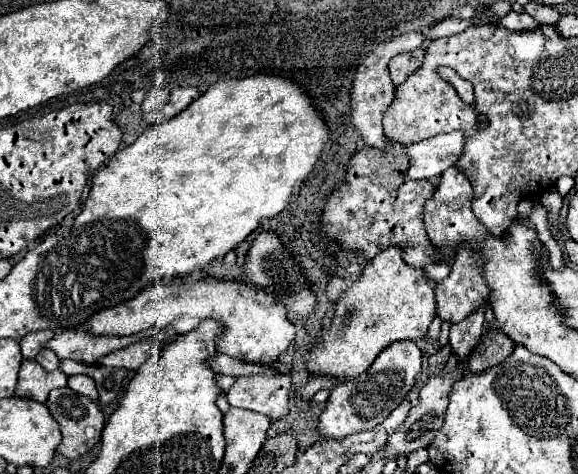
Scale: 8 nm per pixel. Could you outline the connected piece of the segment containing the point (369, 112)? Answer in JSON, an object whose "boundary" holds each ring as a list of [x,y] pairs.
{"boundary":[[[405,33],[405,35],[399,35],[387,43],[381,43],[375,53],[371,53],[363,65],[359,67],[357,75],[355,75],[355,83],[353,83],[353,95],[351,95],[351,123],[355,127],[355,131],[359,131],[359,135],[363,137],[365,145],[369,147],[379,147],[379,149],[385,149],[389,143],[385,139],[385,133],[383,133],[383,125],[381,125],[381,119],[383,119],[383,113],[385,109],[391,105],[393,101],[393,93],[395,93],[395,85],[389,77],[389,71],[387,71],[387,63],[391,61],[391,57],[399,55],[399,53],[407,53],[407,51],[413,51],[421,47],[421,33]]]}

